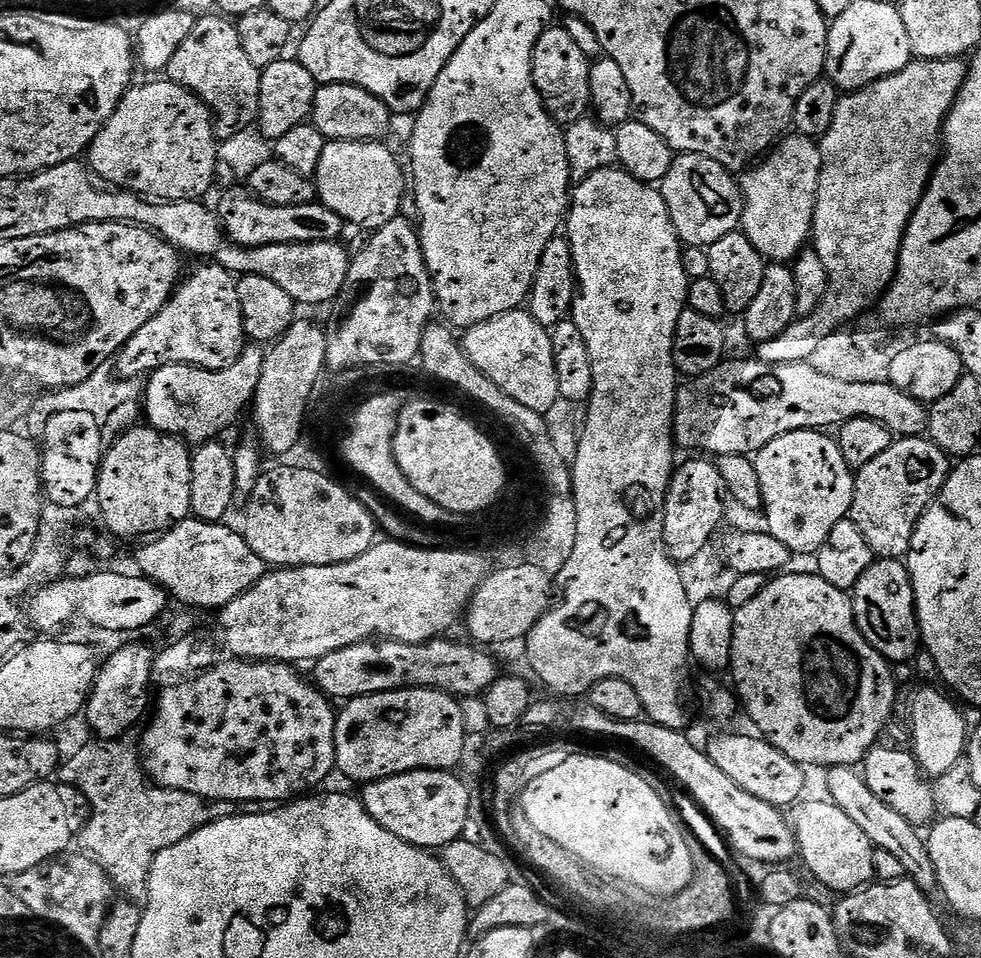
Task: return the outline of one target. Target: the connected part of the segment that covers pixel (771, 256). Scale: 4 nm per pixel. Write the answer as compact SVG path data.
M788 134L759 163L743 173L742 231L765 261L795 261L796 255L809 243L821 170L819 143L810 136Z

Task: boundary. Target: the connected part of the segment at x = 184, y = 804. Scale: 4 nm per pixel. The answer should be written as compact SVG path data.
M91 742L90 744L83 747L81 751L74 757L70 757L66 762L61 763L58 769L59 779L64 779L66 783L73 784L82 795L88 799L88 808L92 813L88 816L88 821L84 824L84 829L79 829L78 832L78 844L80 840L79 851L85 856L91 856L94 862L98 862L98 866L102 866L102 870L112 879L113 885L117 889L120 888L125 897L133 902L144 902L148 898L148 875L152 869L152 863L154 858L158 854L162 854L162 850L166 850L170 846L174 846L178 842L182 842L186 838L190 838L190 834L194 834L198 830L202 830L208 824L212 824L215 820L225 820L226 818L234 818L235 816L249 816L250 814L270 814L276 811L278 805L274 802L246 802L245 804L239 804L238 802L230 802L229 800L207 800L202 798L198 794L190 794L189 792L183 792L177 788L162 788L159 784L153 782L148 773L145 772L144 766L139 755L136 756L128 748L119 748L119 743L116 742Z

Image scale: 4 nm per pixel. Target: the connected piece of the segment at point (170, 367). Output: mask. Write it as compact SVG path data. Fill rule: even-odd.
M245 347L236 362L222 370L206 370L193 364L164 364L147 377L143 389L142 407L148 415L147 423L160 432L182 434L192 446L215 441L253 403L265 355L263 347Z

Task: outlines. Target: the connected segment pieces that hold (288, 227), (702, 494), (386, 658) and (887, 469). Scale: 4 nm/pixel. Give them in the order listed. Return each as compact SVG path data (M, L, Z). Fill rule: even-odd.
M237 186L223 193L218 207L224 234L243 248L257 248L271 244L305 244L306 242L339 241L342 221L334 210L319 202L306 206L270 206L253 196L247 187Z
M708 458L696 459L700 460L688 460L685 464L683 461L673 471L668 493L664 496L664 544L677 562L694 557L694 554L701 553L704 547L713 543L712 535L719 530L720 523L724 520L724 507L730 504L726 481L715 462Z
M383 638L354 642L354 646L334 650L334 654L326 654L315 661L313 668L316 669L311 679L333 702L357 700L379 692L396 692L400 688L434 688L457 698L479 697L487 692L498 679L497 657L492 657L488 653L491 651L483 647L448 639L452 638L428 640L425 644L407 644Z
M909 436L893 439L890 450L855 473L856 485L850 519L862 530L873 557L904 560L916 524L942 490L950 471L950 458L931 438Z

